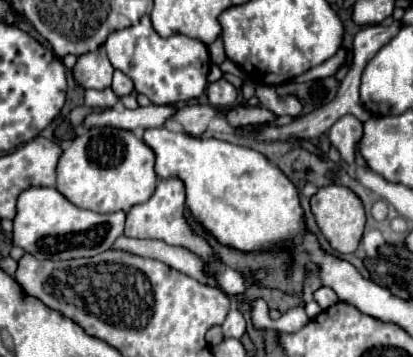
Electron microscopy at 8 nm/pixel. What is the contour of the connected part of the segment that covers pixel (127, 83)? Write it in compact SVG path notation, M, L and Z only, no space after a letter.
M115 71L115 73L113 73L113 83L111 83L111 89L113 89L113 93L115 93L117 97L129 95L129 93L133 93L133 81L131 81L125 73Z

